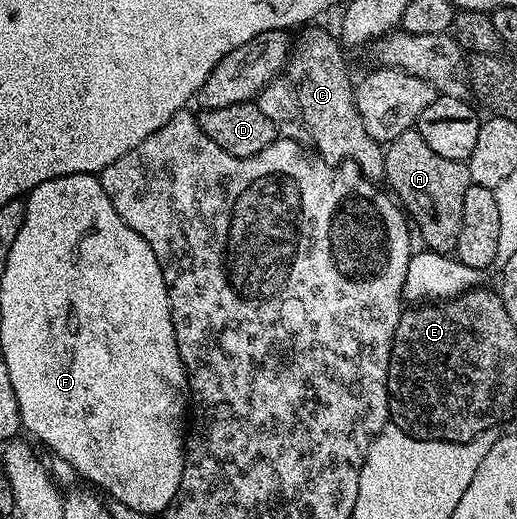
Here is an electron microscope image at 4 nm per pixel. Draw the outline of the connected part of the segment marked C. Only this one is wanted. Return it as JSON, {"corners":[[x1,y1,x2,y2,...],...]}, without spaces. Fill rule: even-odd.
{"corners":[[319,24,308,25,300,32,286,64,285,77,295,89,306,133,310,138,312,136,316,153,328,164,356,163,369,179,382,179,385,172,384,147,367,134,354,102,355,86,347,70,341,42,334,33,332,35]]}

